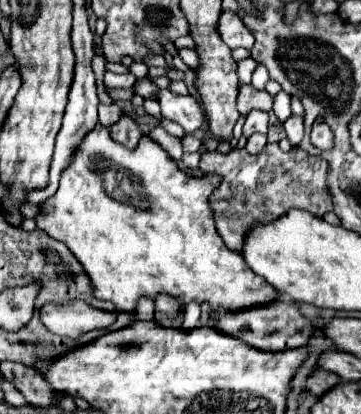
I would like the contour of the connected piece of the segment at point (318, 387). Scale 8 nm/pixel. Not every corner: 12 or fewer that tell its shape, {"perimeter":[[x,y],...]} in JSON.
{"perimeter":[[314,370],[308,394],[320,398],[342,380],[334,372]]}

